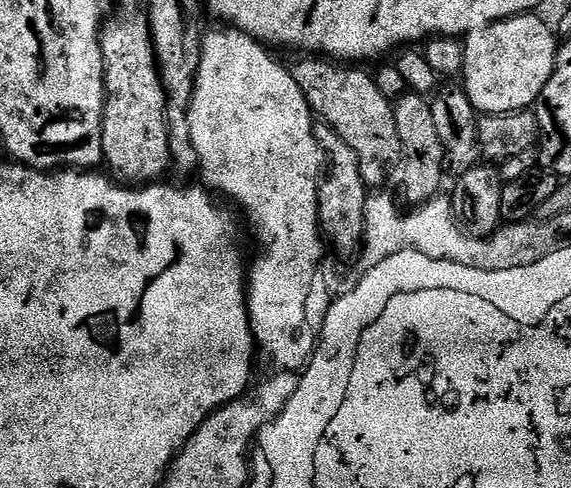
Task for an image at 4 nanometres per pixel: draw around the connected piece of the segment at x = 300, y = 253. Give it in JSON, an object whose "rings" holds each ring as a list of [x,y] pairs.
{"rings":[[[222,28],[226,30],[214,30],[205,35],[202,39],[202,59],[198,76],[194,84],[194,95],[190,105],[189,124],[192,128],[192,144],[198,153],[198,165],[200,167],[201,181],[215,195],[223,194],[226,198],[231,198],[235,202],[235,207],[242,206],[248,221],[254,225],[254,234],[258,237],[258,246],[262,251],[258,254],[254,266],[248,270],[248,305],[250,308],[250,327],[254,333],[254,341],[257,349],[262,350],[278,365],[277,369],[282,372],[298,372],[309,363],[314,357],[314,347],[318,344],[318,335],[321,333],[321,321],[313,310],[314,299],[317,297],[317,289],[320,286],[320,268],[324,259],[322,253],[322,242],[324,246],[324,235],[321,226],[318,225],[318,184],[322,181],[324,173],[324,159],[322,149],[314,135],[315,115],[310,109],[308,100],[304,92],[296,84],[293,73],[286,70],[273,58],[271,51],[263,43],[254,38],[249,38],[242,30],[233,28]]]}

